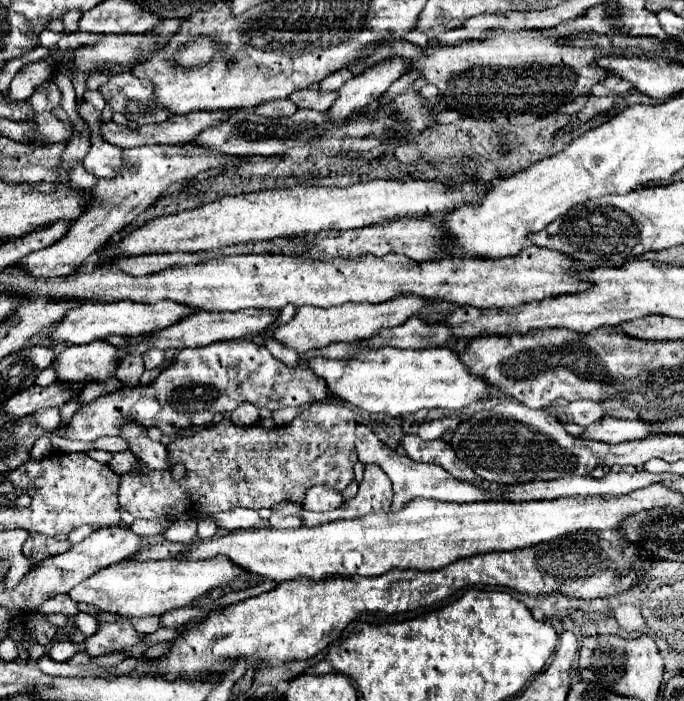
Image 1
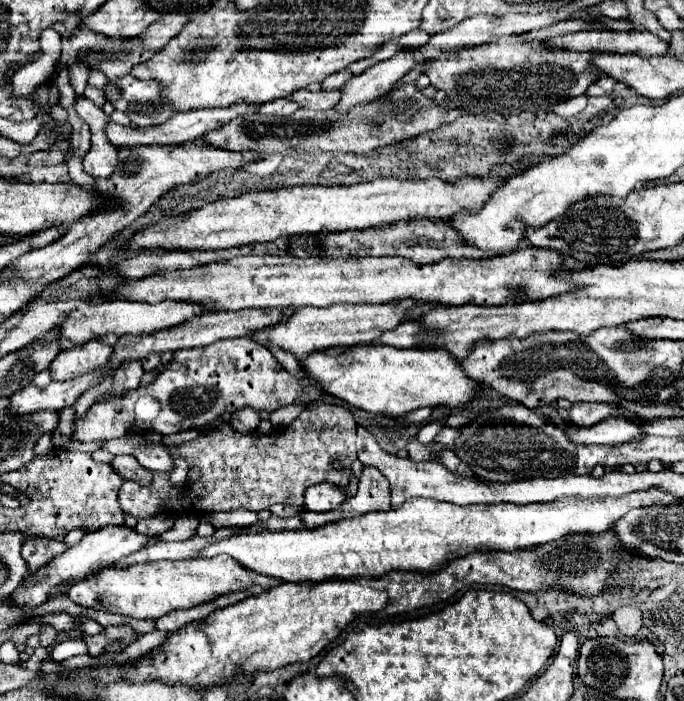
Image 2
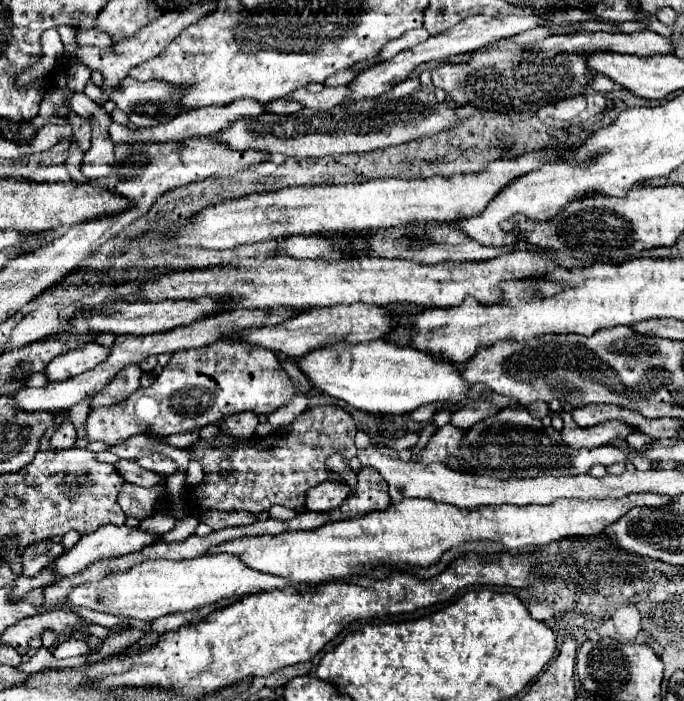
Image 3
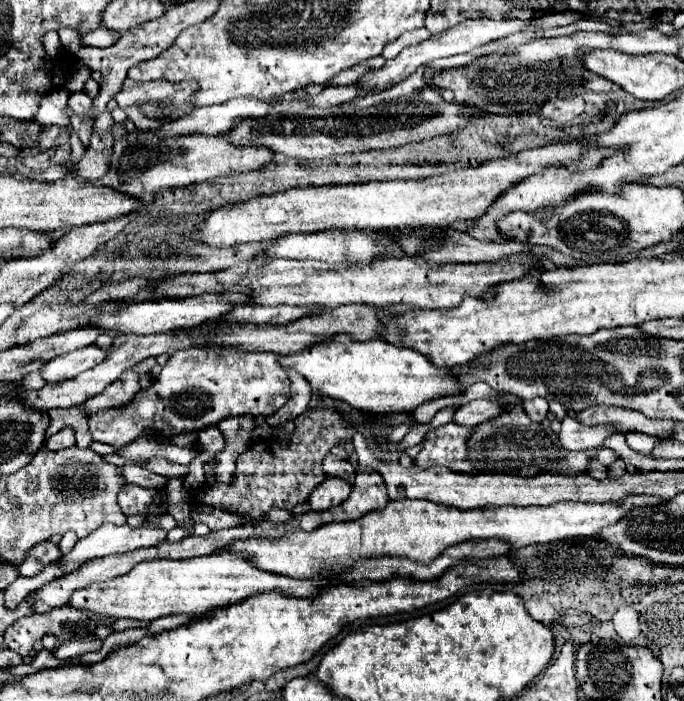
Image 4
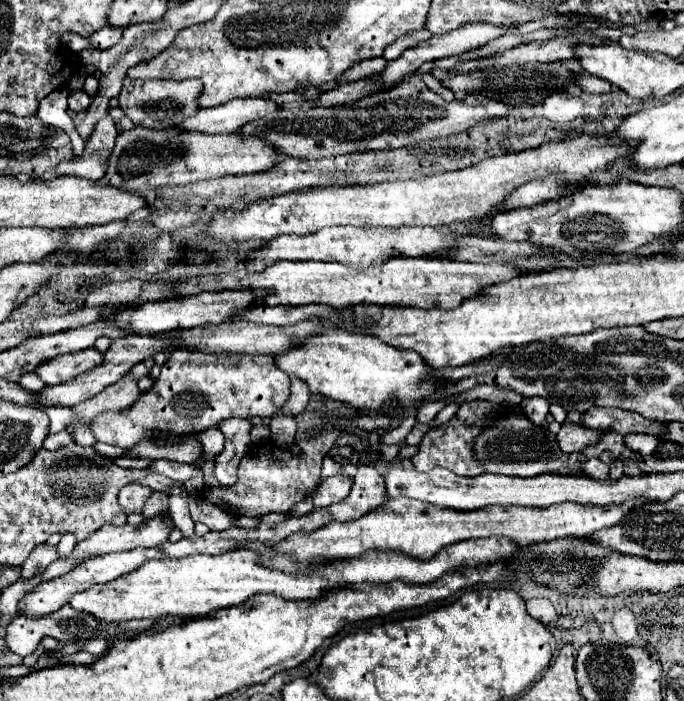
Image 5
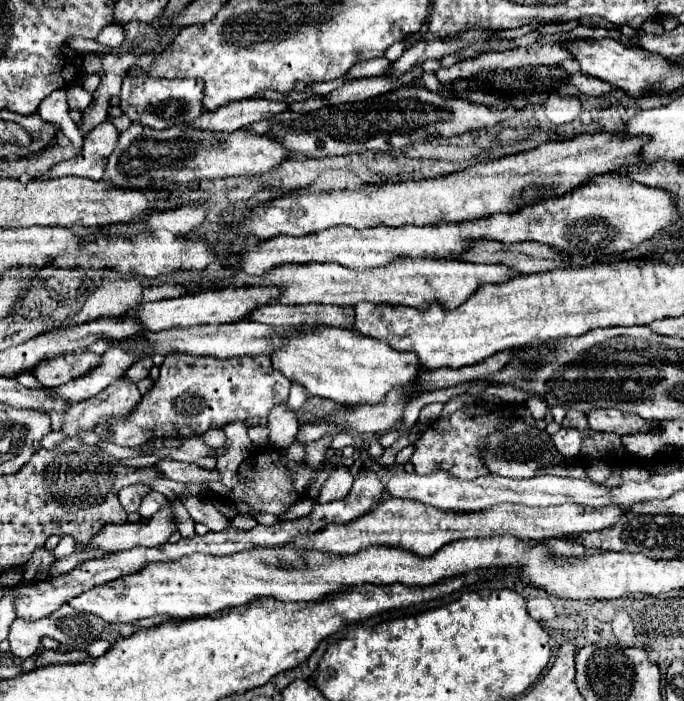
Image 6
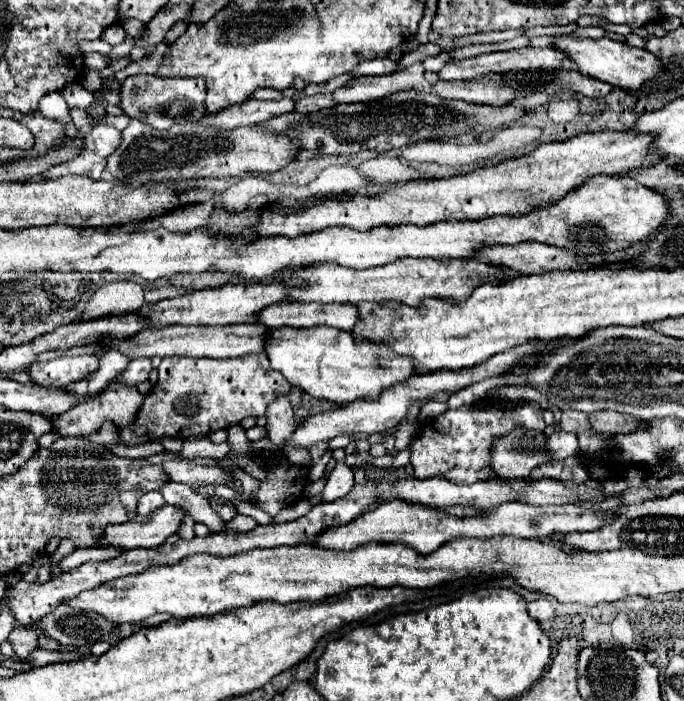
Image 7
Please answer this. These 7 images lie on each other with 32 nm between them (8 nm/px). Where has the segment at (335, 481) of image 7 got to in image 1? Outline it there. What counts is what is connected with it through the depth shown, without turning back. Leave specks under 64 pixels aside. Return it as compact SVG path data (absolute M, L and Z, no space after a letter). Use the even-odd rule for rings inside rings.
M314 486L306 492L304 508L312 512L330 512L330 510L336 510L342 502L344 498L340 492L334 492L326 486Z

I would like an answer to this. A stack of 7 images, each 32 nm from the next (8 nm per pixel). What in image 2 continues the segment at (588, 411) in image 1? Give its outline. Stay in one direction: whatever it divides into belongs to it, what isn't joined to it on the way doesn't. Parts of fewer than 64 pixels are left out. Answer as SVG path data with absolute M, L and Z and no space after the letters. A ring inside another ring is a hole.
M572 404L566 412L570 422L578 426L590 426L616 414L616 410L612 410L608 404Z

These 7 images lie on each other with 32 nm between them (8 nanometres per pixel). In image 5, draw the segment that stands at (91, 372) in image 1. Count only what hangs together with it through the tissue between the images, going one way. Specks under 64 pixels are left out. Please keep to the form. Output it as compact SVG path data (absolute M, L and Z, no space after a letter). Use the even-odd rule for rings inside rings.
M86 348L44 362L38 368L38 376L44 380L44 384L62 384L76 378L80 372L94 368L96 364L100 364L100 360L104 360L102 352L98 352L96 348Z

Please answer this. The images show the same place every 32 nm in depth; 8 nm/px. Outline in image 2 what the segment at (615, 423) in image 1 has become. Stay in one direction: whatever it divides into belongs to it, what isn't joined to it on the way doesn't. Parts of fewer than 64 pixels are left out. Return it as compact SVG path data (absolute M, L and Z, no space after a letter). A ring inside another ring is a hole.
M604 418L594 426L568 432L568 438L576 444L620 444L638 436L644 436L644 424L626 418Z

